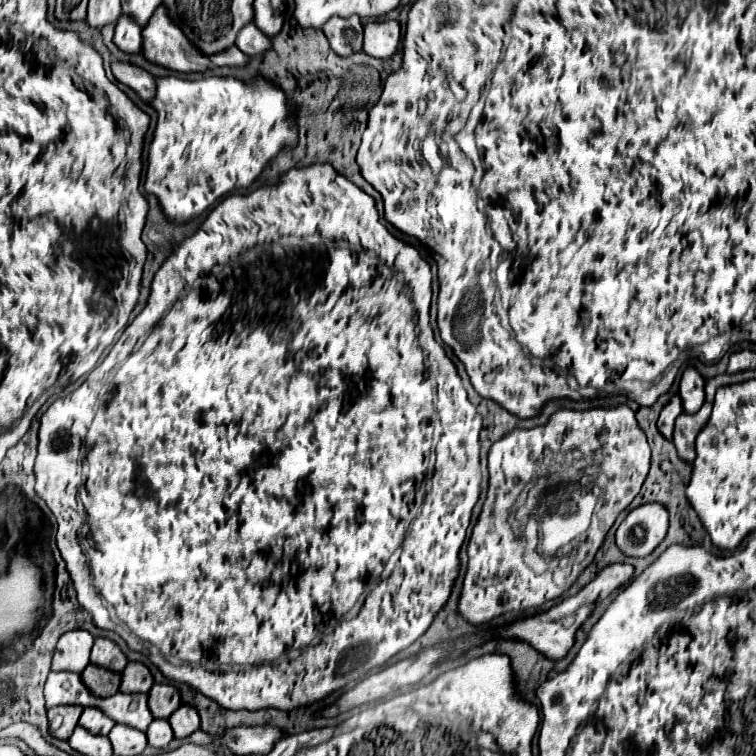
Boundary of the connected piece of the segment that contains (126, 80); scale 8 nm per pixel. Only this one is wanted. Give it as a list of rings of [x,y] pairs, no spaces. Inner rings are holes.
[[[114,61],[112,63],[112,73],[116,77],[116,81],[120,81],[122,85],[128,85],[130,89],[134,89],[142,101],[150,101],[154,97],[154,77],[140,69],[138,65],[132,63],[124,63],[124,61]]]

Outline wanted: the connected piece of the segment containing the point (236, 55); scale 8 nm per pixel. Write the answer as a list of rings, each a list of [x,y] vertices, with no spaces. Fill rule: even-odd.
[[[232,45],[232,47],[224,49],[222,53],[210,55],[208,61],[212,65],[218,65],[218,67],[224,67],[224,65],[246,65],[248,63],[248,57],[236,45]]]

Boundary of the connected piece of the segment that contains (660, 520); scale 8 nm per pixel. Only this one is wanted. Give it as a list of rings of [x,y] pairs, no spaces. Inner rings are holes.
[[[644,503],[632,509],[616,531],[616,545],[624,555],[650,555],[668,531],[668,511],[660,503]]]

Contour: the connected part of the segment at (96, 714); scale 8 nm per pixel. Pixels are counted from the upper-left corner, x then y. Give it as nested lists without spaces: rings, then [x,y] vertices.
[[[86,707],[80,717],[80,725],[96,735],[108,735],[116,723],[112,723],[112,719],[108,719],[108,715],[98,707]]]

